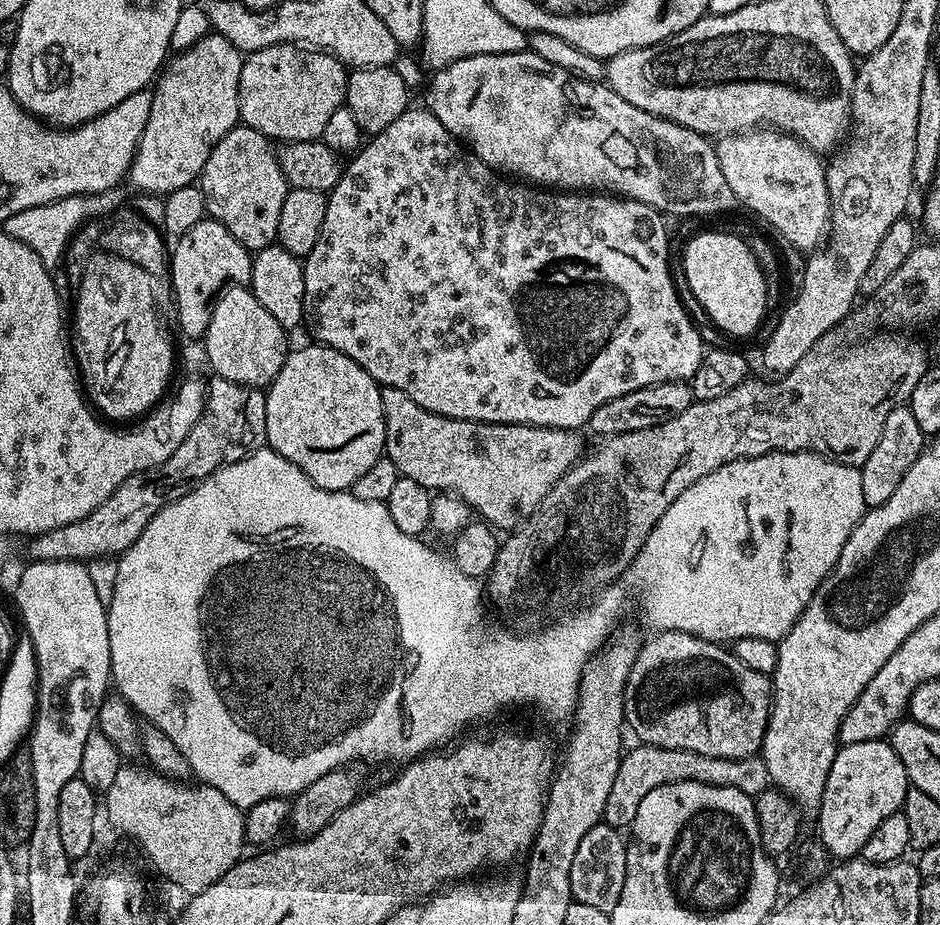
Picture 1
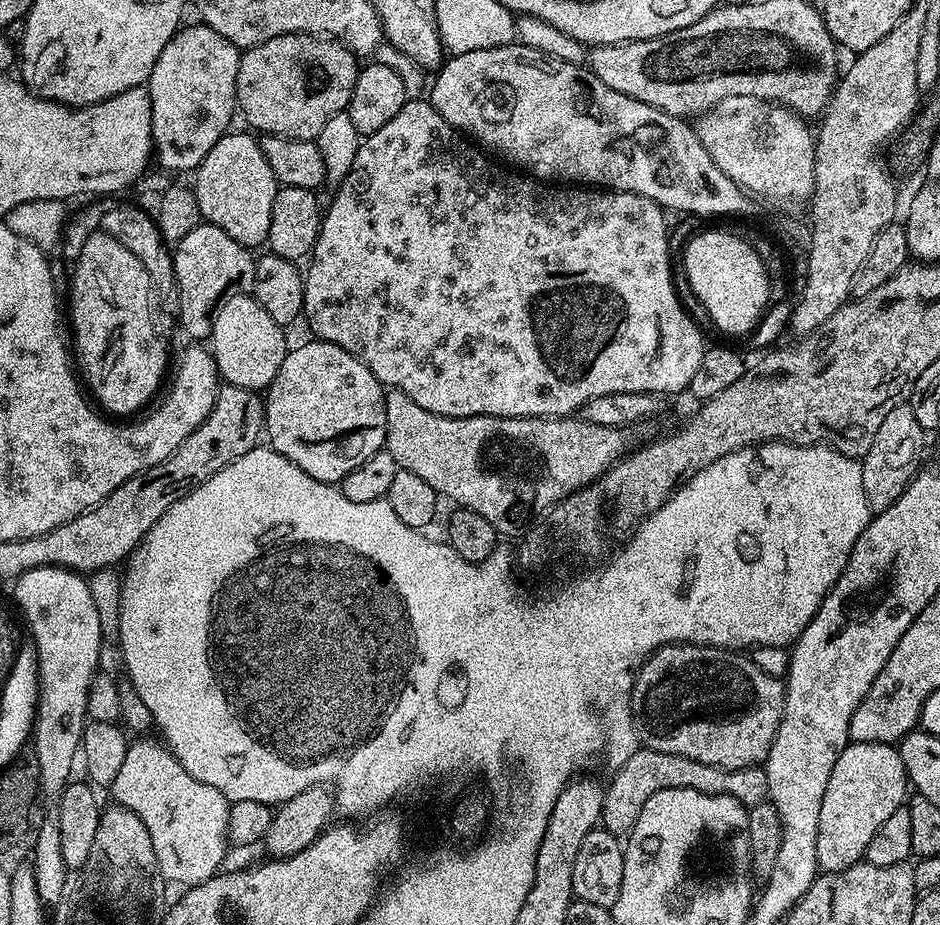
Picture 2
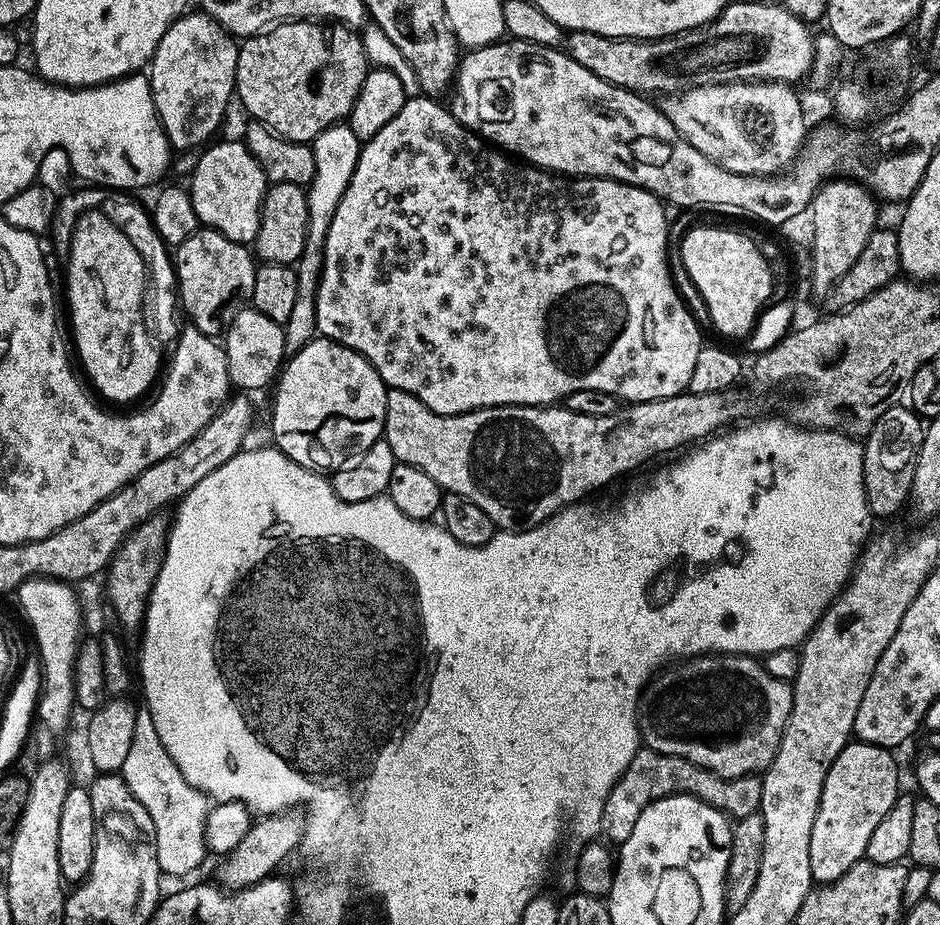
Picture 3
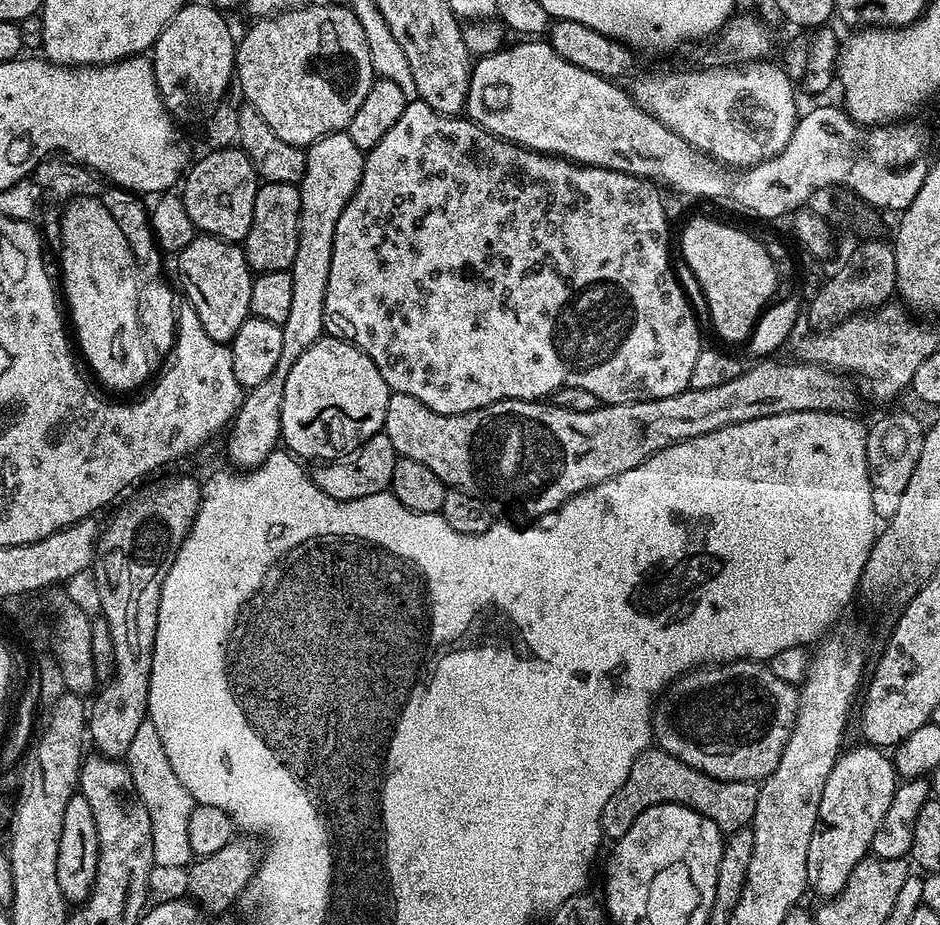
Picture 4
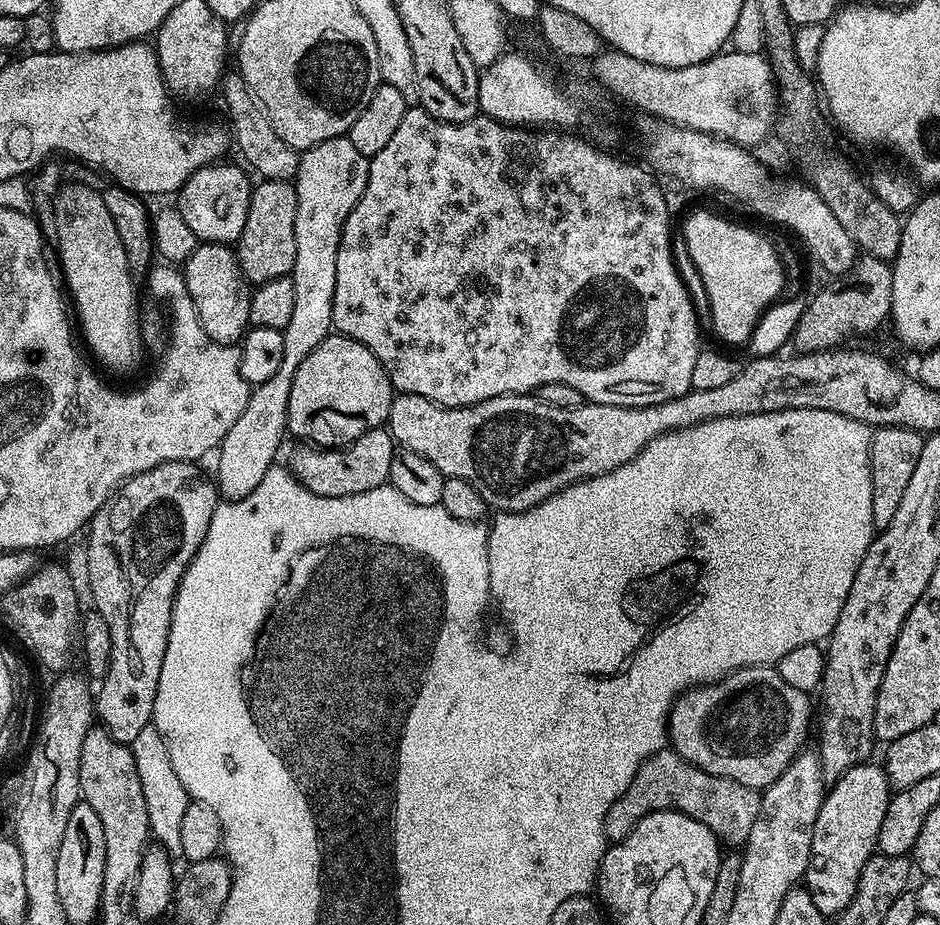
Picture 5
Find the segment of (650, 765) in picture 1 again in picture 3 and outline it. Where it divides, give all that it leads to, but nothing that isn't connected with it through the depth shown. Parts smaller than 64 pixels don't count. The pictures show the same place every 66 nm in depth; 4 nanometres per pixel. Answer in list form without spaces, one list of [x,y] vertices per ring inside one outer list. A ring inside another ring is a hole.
[[[641,747],[634,754],[630,766],[618,778],[614,790],[606,798],[602,806],[602,818],[600,819],[600,832],[605,841],[613,840],[616,846],[626,842],[630,838],[630,830],[634,830],[634,822],[638,822],[638,814],[646,810],[658,798],[667,796],[693,796],[718,810],[722,810],[730,818],[741,820],[750,814],[759,812],[762,802],[761,777],[739,776],[738,778],[722,778],[686,758],[678,758],[674,754],[662,754],[655,752],[653,748]]]

